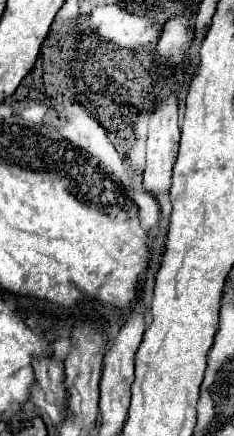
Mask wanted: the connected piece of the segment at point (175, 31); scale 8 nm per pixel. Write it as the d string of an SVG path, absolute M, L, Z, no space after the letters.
M176 17L170 19L164 25L162 37L158 41L158 55L160 55L160 63L172 63L172 65L180 65L184 59L184 51L190 45L194 33L192 27L188 23L188 17Z

